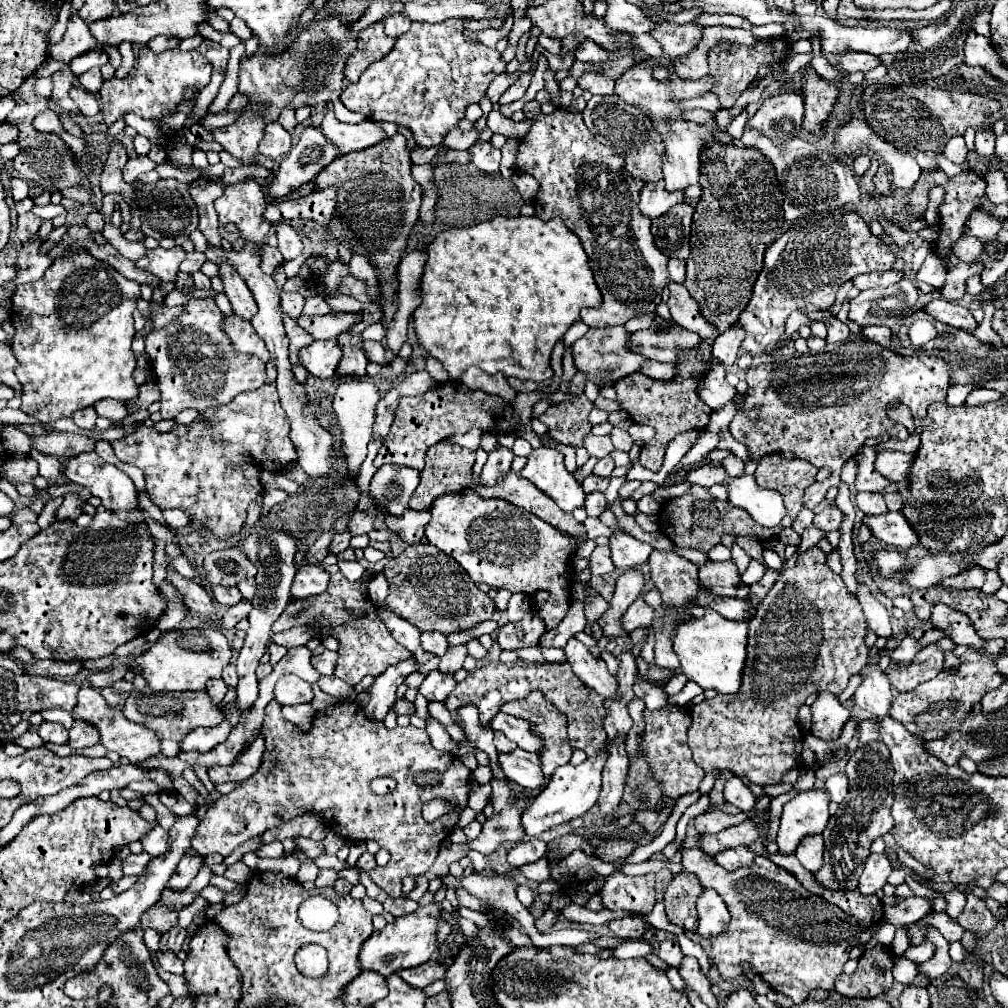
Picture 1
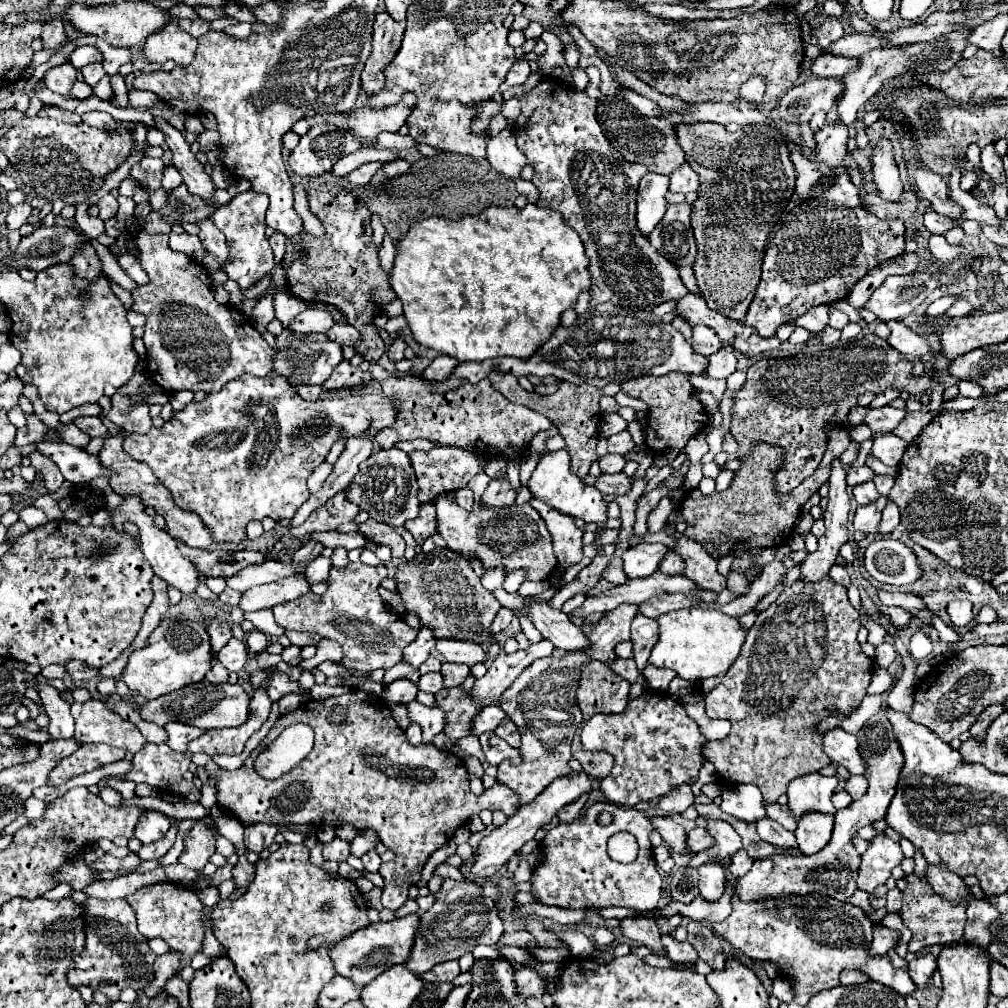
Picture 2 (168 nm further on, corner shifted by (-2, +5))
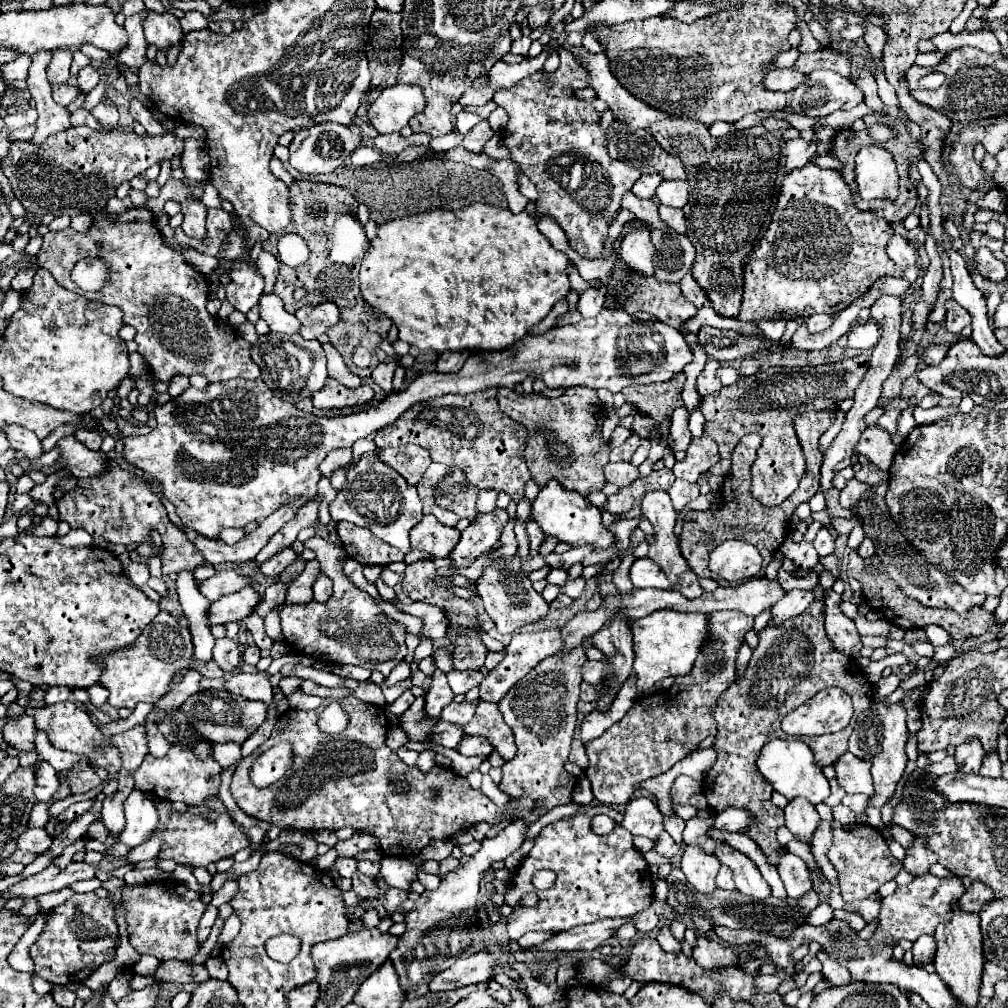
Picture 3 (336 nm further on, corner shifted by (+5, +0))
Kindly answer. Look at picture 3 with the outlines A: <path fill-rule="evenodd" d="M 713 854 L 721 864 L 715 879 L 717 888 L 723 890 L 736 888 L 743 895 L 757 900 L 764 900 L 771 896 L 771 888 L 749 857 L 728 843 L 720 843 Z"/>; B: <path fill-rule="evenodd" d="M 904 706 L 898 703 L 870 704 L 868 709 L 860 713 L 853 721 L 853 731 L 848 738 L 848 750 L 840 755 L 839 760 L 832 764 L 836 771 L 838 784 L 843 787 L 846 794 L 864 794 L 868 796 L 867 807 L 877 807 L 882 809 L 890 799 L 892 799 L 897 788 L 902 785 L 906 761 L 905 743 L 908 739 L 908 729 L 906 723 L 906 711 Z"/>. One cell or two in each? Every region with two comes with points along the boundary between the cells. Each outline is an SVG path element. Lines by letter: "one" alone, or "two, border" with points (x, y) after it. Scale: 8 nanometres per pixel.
A: two, border (721, 866), (725, 865), (732, 872), (735, 887)
B: two, border (847, 752), (849, 751), (855, 756), (865, 759), (870, 765), (874, 794), (869, 797)

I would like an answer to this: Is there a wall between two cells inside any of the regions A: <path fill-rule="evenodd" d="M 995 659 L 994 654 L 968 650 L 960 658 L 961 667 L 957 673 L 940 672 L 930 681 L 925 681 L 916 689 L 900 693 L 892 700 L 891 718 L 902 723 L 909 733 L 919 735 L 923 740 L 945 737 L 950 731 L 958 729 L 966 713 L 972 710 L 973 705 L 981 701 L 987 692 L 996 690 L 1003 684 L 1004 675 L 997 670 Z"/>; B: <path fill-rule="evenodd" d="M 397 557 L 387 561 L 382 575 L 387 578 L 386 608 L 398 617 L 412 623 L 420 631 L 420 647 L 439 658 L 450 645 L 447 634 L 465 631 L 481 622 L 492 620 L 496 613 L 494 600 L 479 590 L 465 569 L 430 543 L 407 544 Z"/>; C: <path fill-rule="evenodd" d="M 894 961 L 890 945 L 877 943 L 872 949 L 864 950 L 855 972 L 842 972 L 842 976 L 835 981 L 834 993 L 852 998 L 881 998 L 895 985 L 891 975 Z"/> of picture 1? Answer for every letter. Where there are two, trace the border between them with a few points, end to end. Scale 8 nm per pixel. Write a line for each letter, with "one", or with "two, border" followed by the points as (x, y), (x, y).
A: one
B: two, border (420, 632), (424, 630), (437, 630), (445, 636)
C: one

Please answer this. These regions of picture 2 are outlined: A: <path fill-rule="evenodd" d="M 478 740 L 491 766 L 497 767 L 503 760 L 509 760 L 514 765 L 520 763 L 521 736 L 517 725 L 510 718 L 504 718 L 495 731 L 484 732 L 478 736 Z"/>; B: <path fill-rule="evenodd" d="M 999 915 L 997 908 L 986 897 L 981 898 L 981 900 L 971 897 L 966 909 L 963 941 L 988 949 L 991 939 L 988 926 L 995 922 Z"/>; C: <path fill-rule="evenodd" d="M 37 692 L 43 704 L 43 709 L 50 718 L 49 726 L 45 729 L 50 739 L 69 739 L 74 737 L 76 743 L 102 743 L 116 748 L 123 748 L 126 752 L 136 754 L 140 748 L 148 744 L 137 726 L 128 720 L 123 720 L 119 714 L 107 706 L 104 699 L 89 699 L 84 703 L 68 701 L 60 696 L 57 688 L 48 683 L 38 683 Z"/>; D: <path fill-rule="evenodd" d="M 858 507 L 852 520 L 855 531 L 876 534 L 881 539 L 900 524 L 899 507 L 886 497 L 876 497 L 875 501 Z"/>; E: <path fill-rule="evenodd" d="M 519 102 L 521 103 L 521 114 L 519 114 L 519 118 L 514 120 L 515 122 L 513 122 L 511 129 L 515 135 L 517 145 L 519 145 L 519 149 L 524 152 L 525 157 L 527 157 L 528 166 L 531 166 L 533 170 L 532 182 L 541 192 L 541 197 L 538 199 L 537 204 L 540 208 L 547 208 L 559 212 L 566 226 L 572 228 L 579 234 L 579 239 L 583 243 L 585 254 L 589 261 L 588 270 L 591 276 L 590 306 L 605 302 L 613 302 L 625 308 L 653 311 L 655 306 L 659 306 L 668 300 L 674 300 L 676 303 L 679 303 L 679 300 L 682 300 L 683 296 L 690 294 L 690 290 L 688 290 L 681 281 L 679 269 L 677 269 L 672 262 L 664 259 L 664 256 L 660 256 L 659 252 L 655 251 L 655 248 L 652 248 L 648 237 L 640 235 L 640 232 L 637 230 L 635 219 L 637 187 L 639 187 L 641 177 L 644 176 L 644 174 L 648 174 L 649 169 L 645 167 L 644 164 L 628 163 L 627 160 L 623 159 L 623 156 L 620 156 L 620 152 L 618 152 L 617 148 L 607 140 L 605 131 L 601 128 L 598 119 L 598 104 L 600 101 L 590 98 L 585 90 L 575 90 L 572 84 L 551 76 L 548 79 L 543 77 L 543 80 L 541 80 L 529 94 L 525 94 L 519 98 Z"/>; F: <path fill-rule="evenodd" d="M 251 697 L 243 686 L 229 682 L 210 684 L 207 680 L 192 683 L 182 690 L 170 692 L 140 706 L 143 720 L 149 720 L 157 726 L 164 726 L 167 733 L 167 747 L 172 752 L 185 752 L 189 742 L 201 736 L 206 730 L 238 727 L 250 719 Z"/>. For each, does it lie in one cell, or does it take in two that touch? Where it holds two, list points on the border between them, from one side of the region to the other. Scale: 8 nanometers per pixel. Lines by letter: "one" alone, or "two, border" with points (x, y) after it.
A: two, border (495, 731), (497, 735), (518, 749)
B: one
C: two, border (70, 703), (69, 710), (73, 720), (74, 736)
D: two, border (888, 501), (882, 509), (876, 533)
E: one
F: two, border (163, 725), (173, 720), (206, 729)

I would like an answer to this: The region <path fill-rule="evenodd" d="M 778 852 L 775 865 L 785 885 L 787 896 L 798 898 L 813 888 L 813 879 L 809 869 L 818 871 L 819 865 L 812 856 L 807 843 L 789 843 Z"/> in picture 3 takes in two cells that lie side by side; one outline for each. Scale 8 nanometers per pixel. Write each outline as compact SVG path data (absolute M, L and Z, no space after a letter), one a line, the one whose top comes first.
M789 843L784 846L789 853L800 857L806 862L806 866L814 871L818 871L819 865L815 862L814 856L812 856L810 846L807 846L807 843Z
M783 847L778 852L778 861L775 865L785 885L787 896L798 898L813 888L813 879L808 872L806 862L800 857L793 855Z

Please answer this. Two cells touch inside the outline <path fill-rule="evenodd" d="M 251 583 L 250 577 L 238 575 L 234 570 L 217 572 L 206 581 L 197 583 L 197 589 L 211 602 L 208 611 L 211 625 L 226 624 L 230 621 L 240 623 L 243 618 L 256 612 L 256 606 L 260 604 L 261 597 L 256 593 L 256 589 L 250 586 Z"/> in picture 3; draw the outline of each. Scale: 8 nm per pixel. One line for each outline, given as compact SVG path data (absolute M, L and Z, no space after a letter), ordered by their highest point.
M234 570L220 571L206 581L197 583L197 589L200 593L209 599L210 602L217 601L220 597L236 593L245 587L250 586L252 580L250 577L238 575Z
M252 586L245 587L236 593L220 597L211 602L208 611L208 619L211 625L238 622L248 615L256 612L256 606L260 604L261 597Z

